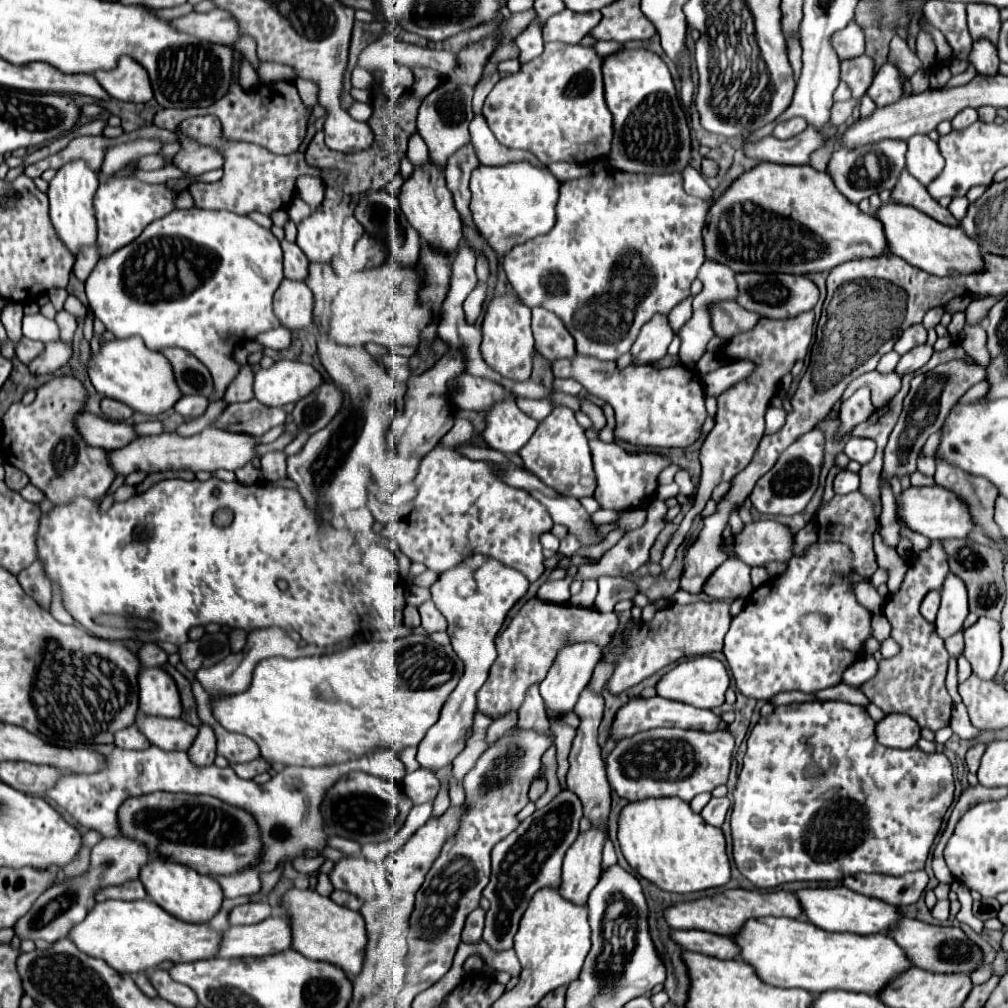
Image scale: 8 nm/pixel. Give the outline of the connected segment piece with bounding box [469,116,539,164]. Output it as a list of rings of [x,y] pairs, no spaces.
[[[483,116],[473,118],[469,132],[471,132],[471,142],[475,148],[475,154],[477,154],[481,164],[507,164],[507,162],[517,162],[517,160],[529,160],[529,162],[539,164],[539,160],[529,152],[519,152],[519,150],[511,152],[509,148],[501,146],[493,138]]]

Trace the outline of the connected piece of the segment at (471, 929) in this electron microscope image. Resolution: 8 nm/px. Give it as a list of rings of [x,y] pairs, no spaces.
[[[483,908],[473,910],[467,916],[467,920],[465,920],[465,930],[461,932],[461,942],[465,942],[465,944],[477,944],[481,940],[483,922],[485,922],[485,910]]]

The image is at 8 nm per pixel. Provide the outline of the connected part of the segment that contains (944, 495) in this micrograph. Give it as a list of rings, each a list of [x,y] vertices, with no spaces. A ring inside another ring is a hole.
[[[909,486],[907,490],[903,490],[897,496],[895,502],[897,502],[897,520],[905,528],[923,534],[929,540],[967,538],[967,534],[975,528],[969,518],[969,510],[967,510],[965,502],[961,502],[957,498],[957,494],[953,494],[941,486],[923,486],[923,488]]]

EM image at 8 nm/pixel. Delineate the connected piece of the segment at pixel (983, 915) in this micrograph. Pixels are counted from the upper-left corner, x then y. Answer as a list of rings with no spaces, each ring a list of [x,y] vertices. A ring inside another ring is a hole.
[[[991,898],[991,900],[979,900],[979,902],[973,902],[973,914],[979,918],[979,920],[989,920],[989,918],[995,918],[997,912],[999,912],[1001,904]]]

